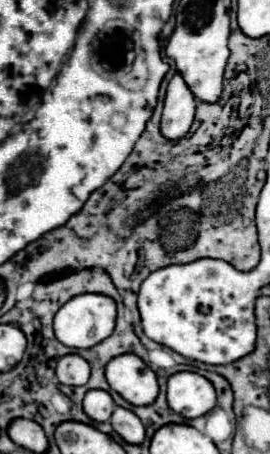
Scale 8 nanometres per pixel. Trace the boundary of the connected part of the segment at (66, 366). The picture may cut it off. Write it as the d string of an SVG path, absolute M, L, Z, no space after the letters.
M64 355L58 359L56 377L64 385L86 385L90 377L90 365L80 355Z

